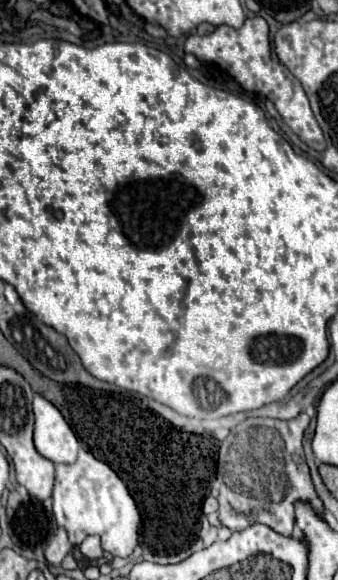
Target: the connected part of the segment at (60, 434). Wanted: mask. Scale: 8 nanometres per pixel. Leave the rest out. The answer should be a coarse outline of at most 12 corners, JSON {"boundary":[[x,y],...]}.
{"boundary":[[34,395],[34,445],[52,463],[74,463],[78,439],[44,395]]}

